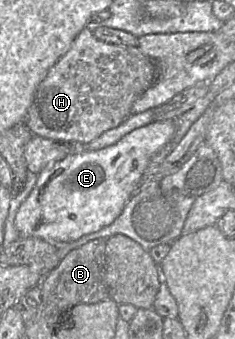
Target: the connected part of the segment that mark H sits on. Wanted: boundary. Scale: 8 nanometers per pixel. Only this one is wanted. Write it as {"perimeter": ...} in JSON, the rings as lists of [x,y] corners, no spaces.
{"perimeter":[[[86,27],[75,38],[69,51],[57,61],[39,84],[27,111],[25,124],[33,135],[87,144],[132,115],[133,103],[155,82],[157,75],[158,68],[154,61],[138,47],[106,43],[97,39]]]}

